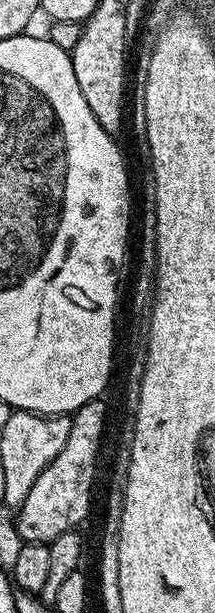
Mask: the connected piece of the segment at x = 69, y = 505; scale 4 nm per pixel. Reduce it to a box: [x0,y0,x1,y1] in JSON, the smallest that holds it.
[16,398,106,544]

